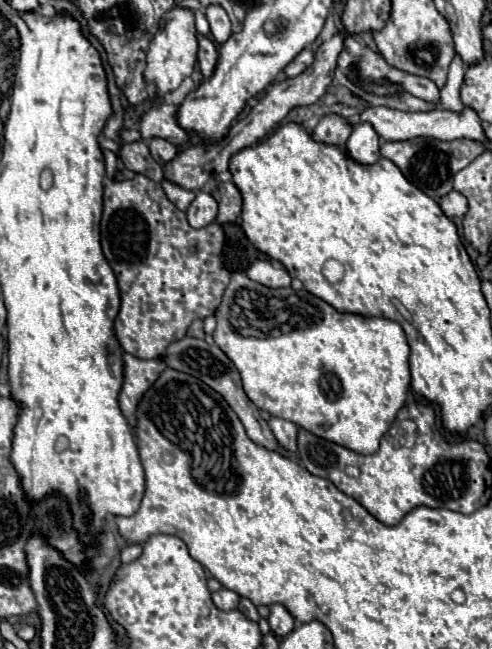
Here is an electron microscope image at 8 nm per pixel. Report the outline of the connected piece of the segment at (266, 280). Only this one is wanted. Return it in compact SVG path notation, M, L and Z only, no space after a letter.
M256 260L246 274L250 280L268 288L288 288L292 280L284 268L276 268L270 260Z

